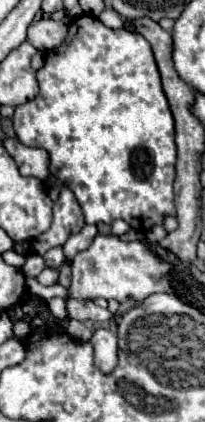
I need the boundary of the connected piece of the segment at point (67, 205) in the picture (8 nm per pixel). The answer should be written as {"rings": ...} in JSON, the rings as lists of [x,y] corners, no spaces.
{"rings":[[[62,185],[60,199],[54,203],[54,219],[48,231],[38,235],[34,239],[34,249],[42,255],[52,247],[64,245],[64,241],[72,235],[78,233],[84,227],[84,215],[82,209],[74,197],[74,193]]]}

